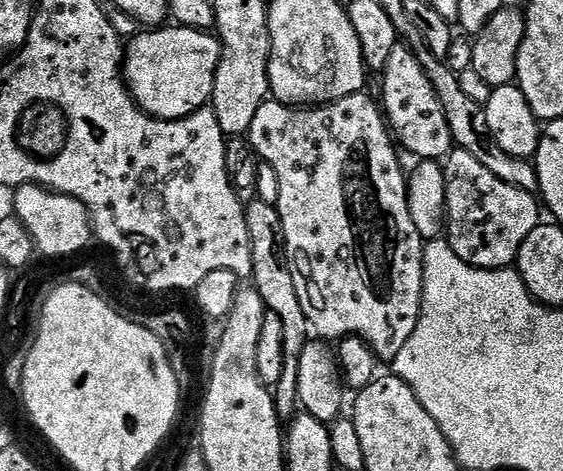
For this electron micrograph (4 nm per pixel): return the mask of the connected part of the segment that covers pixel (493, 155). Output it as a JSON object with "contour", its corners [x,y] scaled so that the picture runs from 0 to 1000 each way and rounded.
{"contour":[[[750,100],[741,106],[742,123],[750,127],[753,151],[782,210],[782,227],[789,236],[789,253],[796,253],[796,278],[803,287],[812,314],[831,321],[854,350],[867,355],[881,380],[895,380],[895,389],[909,389],[909,397],[924,397],[940,410],[956,410],[956,374],[948,361],[947,340],[933,333],[911,333],[902,329],[874,295],[863,234],[854,212],[847,214],[824,183],[819,180],[815,157],[805,155],[785,125],[766,125],[767,115],[762,104]]]}

